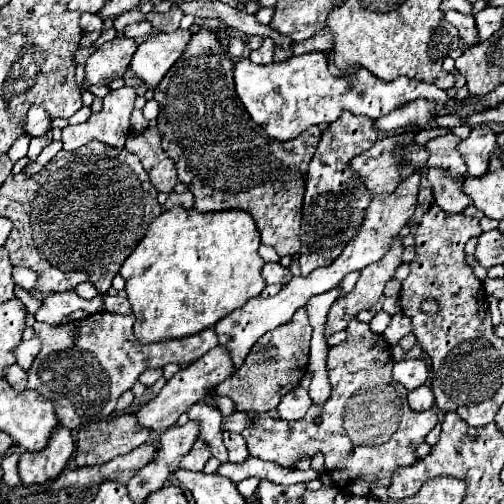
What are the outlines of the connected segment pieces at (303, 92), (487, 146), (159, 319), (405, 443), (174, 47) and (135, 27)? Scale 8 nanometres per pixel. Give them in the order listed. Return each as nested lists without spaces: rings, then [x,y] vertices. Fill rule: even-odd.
[[[307,52],[301,56],[291,56],[283,62],[271,62],[265,66],[253,64],[249,58],[241,58],[235,66],[235,90],[251,120],[257,122],[271,138],[275,140],[291,140],[297,138],[303,130],[313,124],[333,122],[341,116],[343,110],[353,114],[365,114],[369,118],[385,116],[417,98],[425,98],[429,102],[437,102],[443,106],[453,106],[459,110],[467,100],[449,98],[445,90],[435,84],[423,84],[417,80],[409,80],[401,76],[393,82],[381,82],[369,70],[359,68],[351,76],[333,78],[327,70],[327,58],[323,52]]]
[[[481,124],[475,126],[469,134],[469,138],[459,142],[457,152],[463,156],[467,164],[467,174],[471,178],[479,178],[487,174],[489,168],[489,156],[491,152],[497,152],[497,142],[495,142],[495,132]]]
[[[171,208],[149,224],[145,238],[123,262],[119,274],[125,278],[125,292],[133,306],[135,326],[133,334],[139,342],[161,342],[171,338],[185,338],[215,326],[223,316],[241,308],[247,300],[259,296],[265,288],[261,276],[263,260],[257,254],[261,240],[251,216],[241,210],[221,210],[201,214],[197,210]]]
[[[351,320],[347,326],[347,340],[339,346],[329,348],[327,356],[327,374],[331,380],[331,396],[323,408],[311,408],[305,418],[287,422],[287,420],[273,420],[273,418],[255,418],[255,426],[243,430],[243,438],[247,440],[249,454],[261,460],[275,462],[283,468],[295,468],[295,464],[311,456],[315,452],[325,454],[325,466],[329,476],[333,478],[335,486],[345,494],[359,494],[359,496],[387,496],[387,486],[391,482],[393,470],[407,468],[417,462],[417,446],[425,442],[429,430],[437,424],[437,414],[433,410],[415,412],[407,404],[407,390],[399,386],[393,376],[393,360],[391,360],[391,346],[383,340],[383,334],[371,332],[369,324]],[[321,416],[321,422],[315,424],[313,418]]]
[[[181,28],[171,34],[159,32],[149,36],[145,42],[139,44],[137,52],[133,54],[131,70],[145,84],[157,86],[161,78],[167,74],[167,70],[179,60],[189,40],[191,40],[191,32]]]
[[[143,20],[143,22],[137,22],[137,24],[129,24],[129,26],[123,30],[123,36],[127,36],[127,38],[139,38],[139,36],[151,34],[151,30],[153,30],[151,22]]]

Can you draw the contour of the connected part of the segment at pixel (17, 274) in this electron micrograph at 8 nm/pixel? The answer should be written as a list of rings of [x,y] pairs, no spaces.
[[[15,268],[13,270],[13,278],[15,278],[15,284],[21,286],[23,290],[27,290],[27,292],[35,290],[37,276],[35,276],[33,270],[29,270],[29,268]]]

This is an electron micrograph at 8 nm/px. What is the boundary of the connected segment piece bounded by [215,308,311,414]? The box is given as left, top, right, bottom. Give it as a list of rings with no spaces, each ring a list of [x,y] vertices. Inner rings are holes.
[[[299,308],[295,312],[295,316],[287,322],[287,324],[281,324],[279,328],[263,334],[251,348],[251,352],[247,354],[243,366],[239,368],[239,372],[235,376],[231,376],[229,380],[225,380],[223,384],[219,384],[215,388],[215,392],[219,396],[227,396],[235,402],[235,410],[239,412],[267,412],[267,410],[273,410],[277,408],[277,404],[281,402],[281,398],[295,390],[299,384],[301,384],[301,378],[303,374],[307,372],[307,364],[309,364],[309,340],[311,340],[311,326],[309,326],[309,320],[307,320],[307,312],[305,308]]]

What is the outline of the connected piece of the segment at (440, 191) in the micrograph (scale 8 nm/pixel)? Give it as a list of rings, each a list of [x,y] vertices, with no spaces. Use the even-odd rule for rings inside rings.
[[[429,168],[427,180],[431,184],[435,202],[445,212],[463,212],[465,206],[471,204],[471,198],[463,192],[463,178],[465,176],[447,176],[447,172]]]

